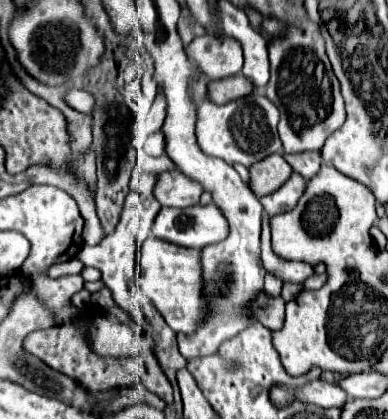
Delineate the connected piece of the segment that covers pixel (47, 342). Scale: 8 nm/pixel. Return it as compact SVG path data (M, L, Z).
M50 327L40 329L24 337L22 343L24 351L30 355L42 359L48 367L54 371L60 371L74 379L82 389L86 391L108 391L116 387L144 387L152 393L156 393L164 403L172 403L172 385L168 383L166 375L162 373L156 357L152 355L152 341L148 343L148 355L144 357L132 357L132 359L110 359L110 357L98 357L92 353L88 345L86 331L72 331L72 327Z

